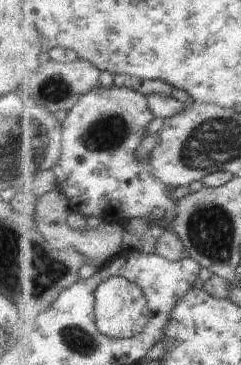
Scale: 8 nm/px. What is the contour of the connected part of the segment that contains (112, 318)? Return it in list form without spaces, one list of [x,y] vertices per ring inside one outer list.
[[[113,276],[103,281],[96,292],[96,324],[112,338],[130,338],[141,334],[151,317],[146,295],[136,283],[123,276]]]

